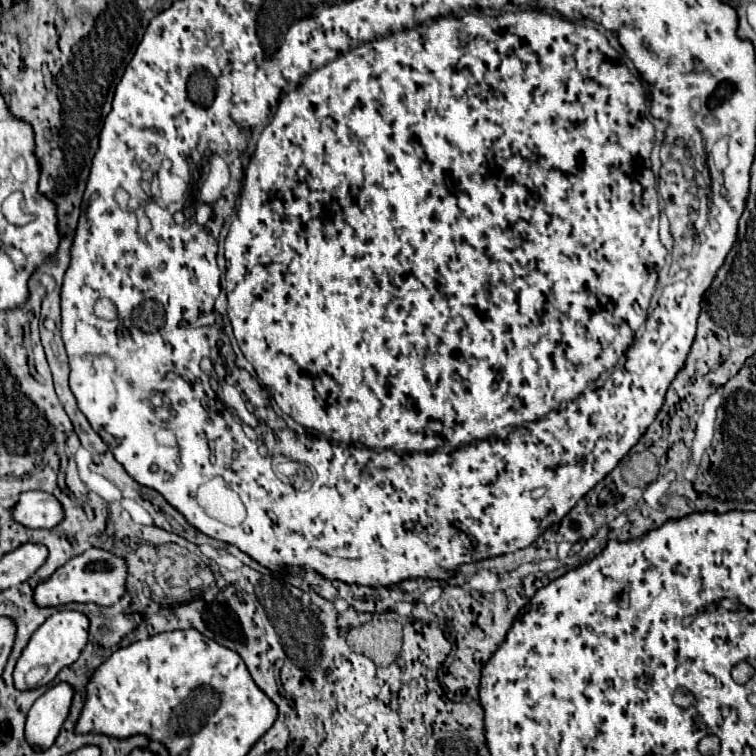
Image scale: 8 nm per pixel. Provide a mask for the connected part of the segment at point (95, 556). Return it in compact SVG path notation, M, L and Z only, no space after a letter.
M87 549L85 553L69 559L59 567L45 583L39 583L35 589L35 603L41 607L49 605L67 605L67 603L97 603L113 605L125 595L127 583L127 563L123 557L117 557L105 549Z

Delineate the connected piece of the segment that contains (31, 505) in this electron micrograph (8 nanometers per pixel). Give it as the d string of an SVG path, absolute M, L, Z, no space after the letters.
M25 491L13 507L13 519L31 529L51 529L65 519L65 511L51 493Z

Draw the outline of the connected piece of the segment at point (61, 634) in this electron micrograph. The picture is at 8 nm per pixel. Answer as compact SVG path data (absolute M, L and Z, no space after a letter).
M57 611L55 615L51 615L31 637L31 641L27 643L27 647L23 649L17 665L15 665L15 687L17 689L31 689L31 687L41 687L47 685L55 679L55 675L75 663L81 655L81 651L87 645L87 637L89 637L89 619L85 613L81 611Z

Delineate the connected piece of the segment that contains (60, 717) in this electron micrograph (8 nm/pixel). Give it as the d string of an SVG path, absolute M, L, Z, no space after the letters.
M57 683L33 703L25 725L25 737L31 747L49 749L55 743L59 729L69 715L73 695L75 689L69 683Z

